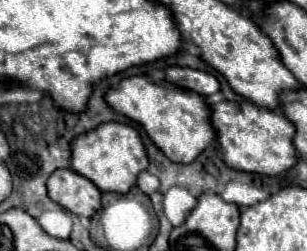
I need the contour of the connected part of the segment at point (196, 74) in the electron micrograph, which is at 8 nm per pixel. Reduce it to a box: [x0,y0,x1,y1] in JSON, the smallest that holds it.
[165,66,219,96]

